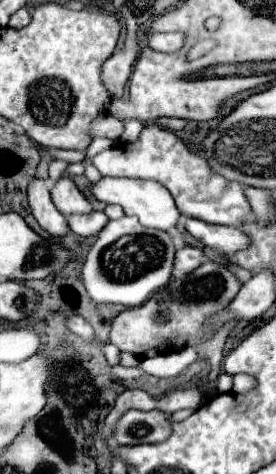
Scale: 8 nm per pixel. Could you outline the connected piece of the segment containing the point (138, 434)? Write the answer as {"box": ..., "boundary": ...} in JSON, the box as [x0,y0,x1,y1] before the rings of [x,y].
{"box":[111,411,171,445],"boundary":[[[127,411],[115,425],[111,441],[117,445],[159,443],[171,433],[169,421],[163,411]]]}

